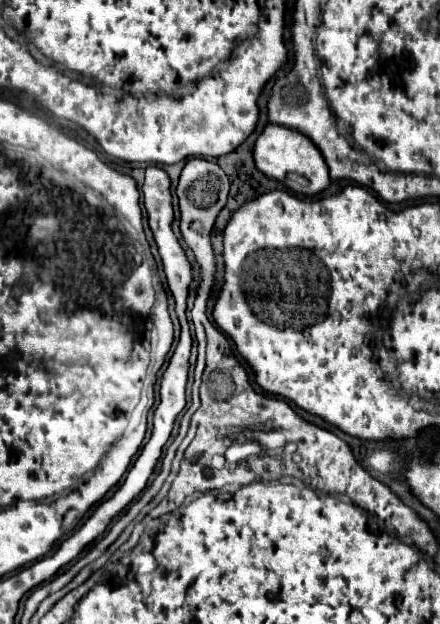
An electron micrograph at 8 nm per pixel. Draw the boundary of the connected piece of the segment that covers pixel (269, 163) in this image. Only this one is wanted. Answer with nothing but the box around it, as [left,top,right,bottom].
[255,124,329,196]

